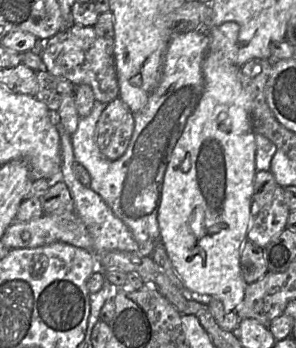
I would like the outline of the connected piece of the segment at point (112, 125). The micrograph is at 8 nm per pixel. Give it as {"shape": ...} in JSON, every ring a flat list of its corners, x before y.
{"shape":[[120,99,106,104,95,131,100,152,109,160,119,159,127,150,134,131,135,116]]}

